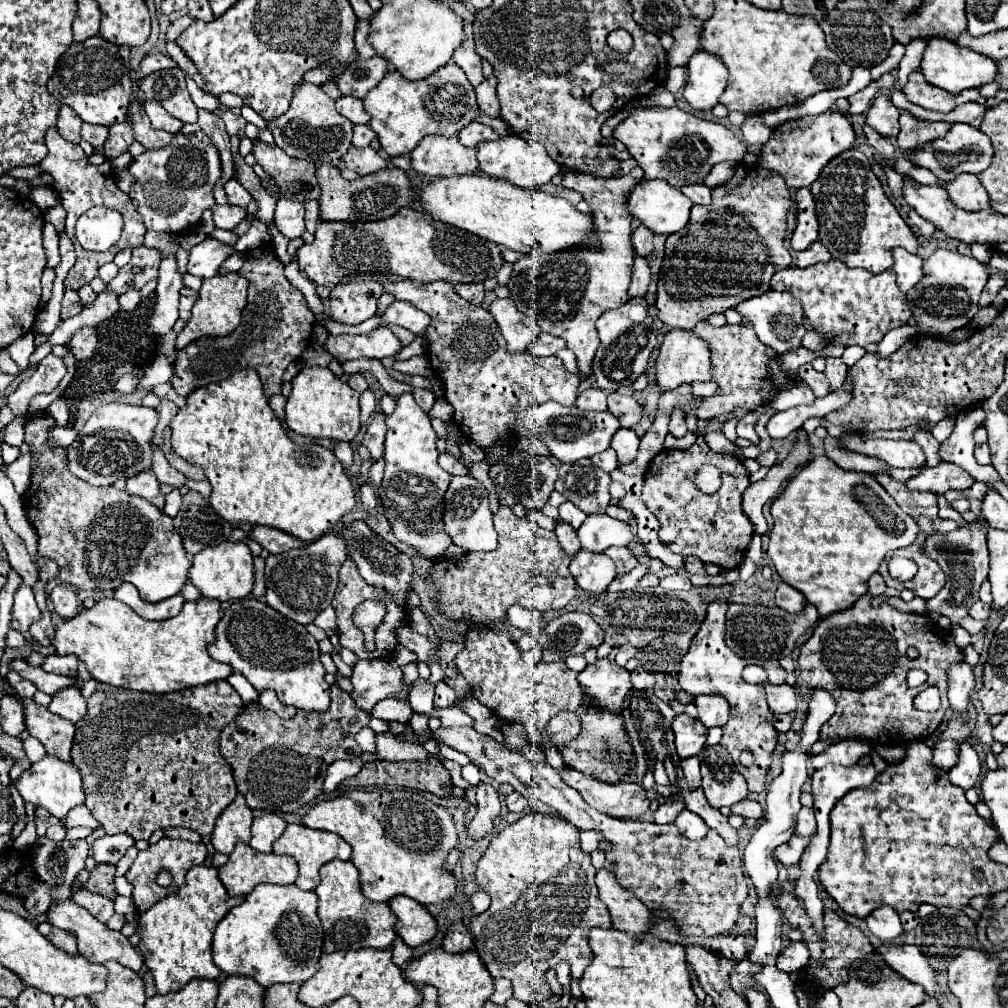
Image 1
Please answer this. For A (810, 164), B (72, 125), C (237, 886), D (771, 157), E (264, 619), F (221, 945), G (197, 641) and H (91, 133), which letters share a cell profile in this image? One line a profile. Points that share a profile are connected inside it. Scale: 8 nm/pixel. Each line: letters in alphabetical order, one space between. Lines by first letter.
A D
B
C
E
F
G
H

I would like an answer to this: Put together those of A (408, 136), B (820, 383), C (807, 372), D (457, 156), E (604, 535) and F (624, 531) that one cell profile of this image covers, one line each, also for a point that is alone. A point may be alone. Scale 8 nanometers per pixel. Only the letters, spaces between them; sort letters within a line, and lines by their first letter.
A
B C
D
E F

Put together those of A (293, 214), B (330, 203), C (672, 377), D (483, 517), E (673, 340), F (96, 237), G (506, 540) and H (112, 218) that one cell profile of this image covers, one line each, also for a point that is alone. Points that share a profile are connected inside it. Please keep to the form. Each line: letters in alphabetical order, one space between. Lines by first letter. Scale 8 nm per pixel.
A
B
C E
D
F H
G

